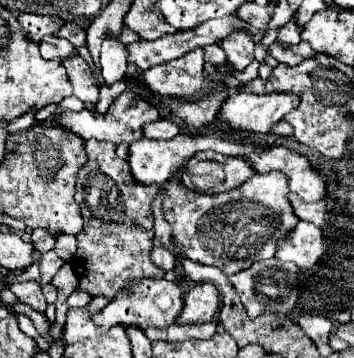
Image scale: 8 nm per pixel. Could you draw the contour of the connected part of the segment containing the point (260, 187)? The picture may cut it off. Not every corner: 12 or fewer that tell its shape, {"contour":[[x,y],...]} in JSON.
{"contour":[[286,175],[218,195],[170,179],[180,257],[228,277],[298,223]]}

